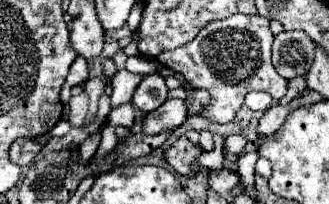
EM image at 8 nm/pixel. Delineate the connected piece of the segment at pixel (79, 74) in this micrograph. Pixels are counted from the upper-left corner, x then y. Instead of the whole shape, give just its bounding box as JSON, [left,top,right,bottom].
[60,57,88,105]

